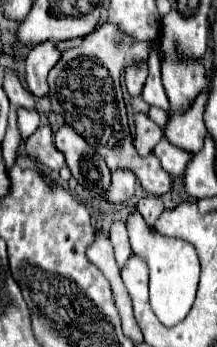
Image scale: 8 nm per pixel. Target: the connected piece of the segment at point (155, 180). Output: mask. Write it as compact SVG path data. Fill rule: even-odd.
M102 24L98 28L94 28L88 36L82 38L82 44L76 48L66 50L60 60L56 62L56 66L50 70L48 76L48 84L50 84L50 104L52 110L56 114L60 114L68 124L74 126L76 132L80 132L86 142L106 160L108 168L128 168L136 174L136 178L140 180L140 186L152 194L152 196L164 196L166 192L170 192L172 188L172 178L168 176L168 172L160 166L158 158L154 154L148 154L146 158L138 156L132 144L132 136L128 130L128 120L126 120L126 106L122 100L122 88L120 88L120 74L128 64L134 64L136 60L146 60L148 52L150 52L150 42L126 42L116 46L114 44L114 32L116 26L112 24Z

